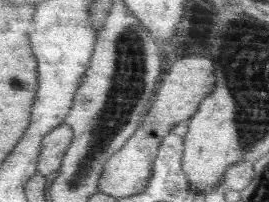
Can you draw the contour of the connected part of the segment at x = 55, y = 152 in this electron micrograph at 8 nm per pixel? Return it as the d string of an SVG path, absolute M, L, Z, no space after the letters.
M67 123L45 136L39 164L41 174L52 180L59 173L73 140L74 129Z

